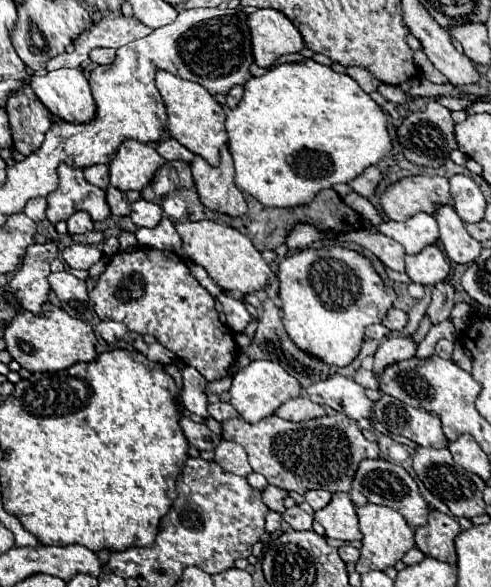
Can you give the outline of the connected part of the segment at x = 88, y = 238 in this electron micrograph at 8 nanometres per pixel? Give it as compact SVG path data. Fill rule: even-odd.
M87 232L87 234L75 234L71 236L73 242L81 242L81 244L99 244L103 240L101 232Z

